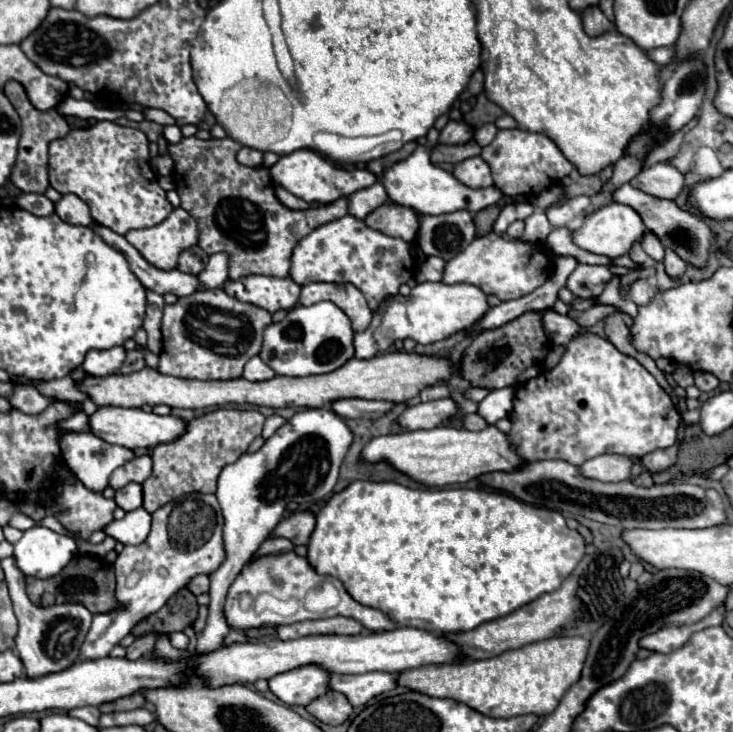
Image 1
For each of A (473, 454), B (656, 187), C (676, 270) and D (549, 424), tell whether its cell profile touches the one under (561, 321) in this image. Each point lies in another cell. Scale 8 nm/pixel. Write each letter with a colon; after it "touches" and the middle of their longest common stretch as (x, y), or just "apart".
A: apart
B: apart
C: apart
D: touches (574, 336)

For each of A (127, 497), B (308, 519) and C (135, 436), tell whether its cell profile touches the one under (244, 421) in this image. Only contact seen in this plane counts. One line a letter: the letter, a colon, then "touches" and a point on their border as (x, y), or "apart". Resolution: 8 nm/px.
A: touches (142, 494)
B: apart
C: touches (174, 441)

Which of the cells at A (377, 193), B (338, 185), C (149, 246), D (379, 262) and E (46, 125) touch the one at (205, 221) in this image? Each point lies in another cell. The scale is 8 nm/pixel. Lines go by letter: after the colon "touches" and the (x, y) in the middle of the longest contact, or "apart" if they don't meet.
A: touches (347, 205)
B: touches (335, 200)
C: touches (194, 220)
D: touches (308, 234)
E: apart

